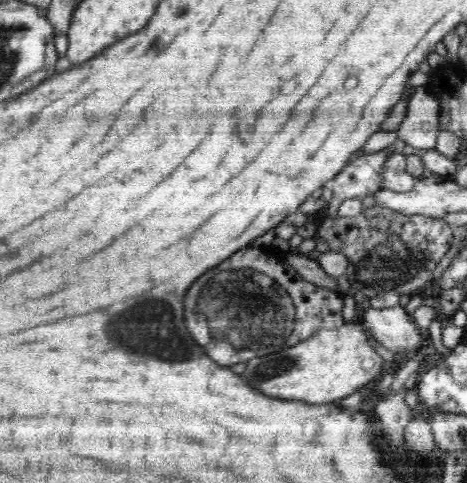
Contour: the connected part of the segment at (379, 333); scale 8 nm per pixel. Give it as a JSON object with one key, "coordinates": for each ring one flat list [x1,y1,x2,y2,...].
{"coordinates":[[366,304,361,324,381,346,407,356,411,352,415,355,426,338,425,332,412,319,401,305,377,309]]}

